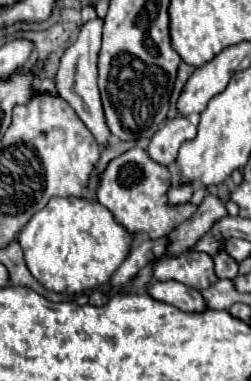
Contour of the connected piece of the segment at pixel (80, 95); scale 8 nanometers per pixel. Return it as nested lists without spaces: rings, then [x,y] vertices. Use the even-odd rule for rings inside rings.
[[[101,18],[89,20],[81,26],[75,42],[67,48],[67,52],[61,58],[55,84],[57,84],[57,90],[59,90],[61,98],[71,104],[71,108],[77,112],[77,116],[83,120],[83,124],[91,130],[95,140],[101,146],[107,146],[107,142],[111,138],[111,132],[109,132],[105,116],[103,116],[99,88],[97,88],[97,56],[99,56],[99,48],[101,48],[101,28],[103,28]]]

